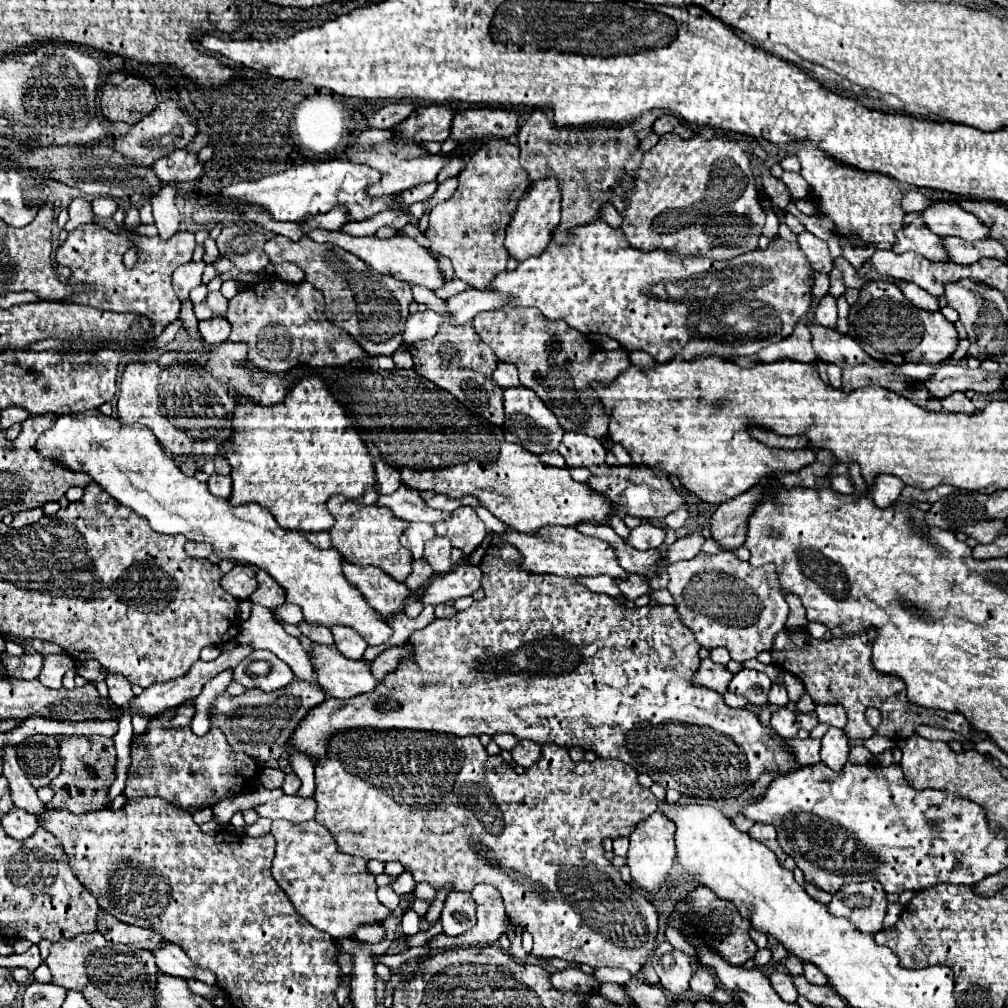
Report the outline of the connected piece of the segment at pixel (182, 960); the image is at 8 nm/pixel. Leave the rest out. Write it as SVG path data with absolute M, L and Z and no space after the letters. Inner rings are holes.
M163 942L157 948L151 950L151 954L155 956L155 962L159 966L161 972L169 974L169 976L177 976L177 978L195 978L201 980L208 986L216 985L216 977L209 970L201 970L197 966L191 964L191 960L185 956L183 948L175 942Z

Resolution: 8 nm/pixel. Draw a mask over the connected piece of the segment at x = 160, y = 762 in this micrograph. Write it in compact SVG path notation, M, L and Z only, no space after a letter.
M173 712L153 716L149 718L147 732L133 736L131 766L127 768L127 786L123 790L125 800L137 800L141 796L161 796L177 808L193 814L207 808L207 802L217 804L225 798L237 796L245 790L245 786L239 788L239 784L249 782L249 788L257 786L259 764L255 758L243 752L235 752L225 734L215 726L211 726L205 736L195 736L189 726L165 728L165 724L173 720L173 716Z

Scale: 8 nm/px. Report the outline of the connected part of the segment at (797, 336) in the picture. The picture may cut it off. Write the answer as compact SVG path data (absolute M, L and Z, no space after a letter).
M799 320L791 336L763 346L757 352L757 358L759 362L775 362L775 360L785 360L785 358L799 360L799 362L815 362L817 354L811 348L809 328L805 326L803 320Z

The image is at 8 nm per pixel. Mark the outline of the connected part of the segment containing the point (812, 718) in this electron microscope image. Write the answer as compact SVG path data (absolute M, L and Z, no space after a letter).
M797 712L797 724L811 732L819 724L817 722L817 714L815 712Z

